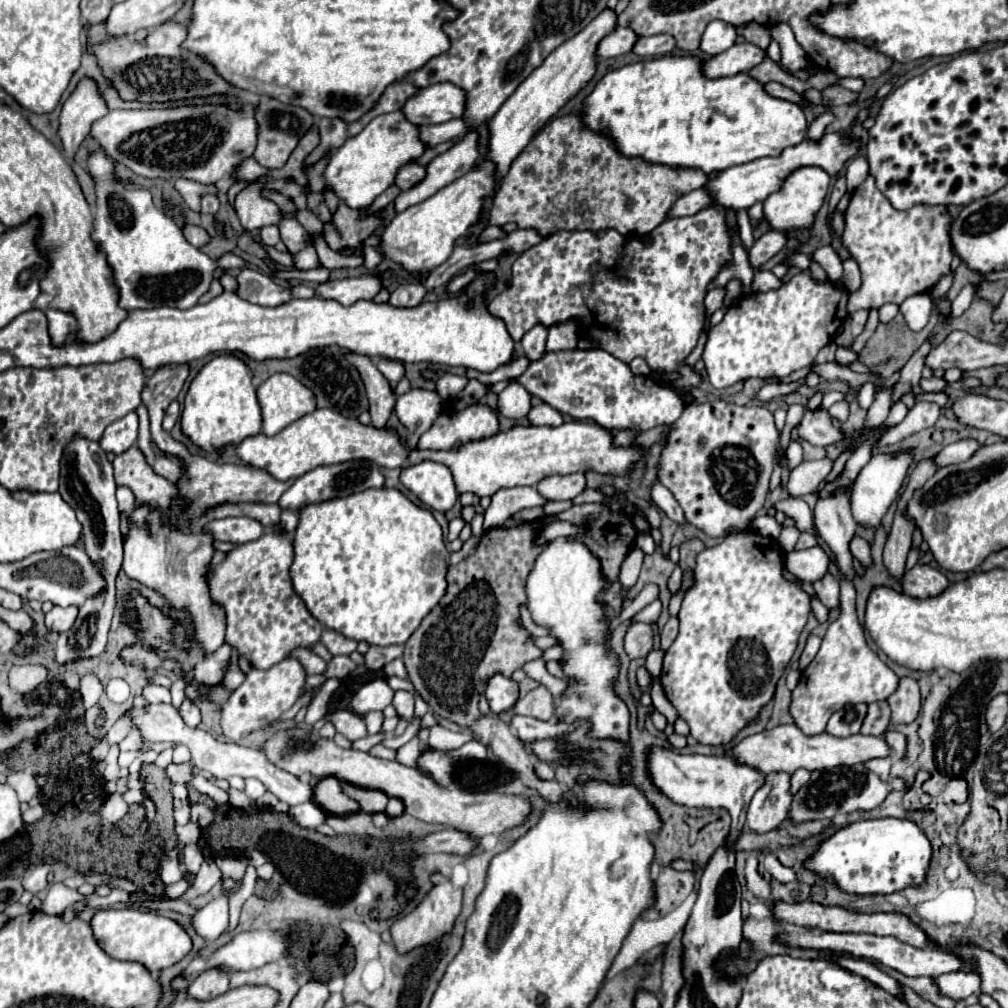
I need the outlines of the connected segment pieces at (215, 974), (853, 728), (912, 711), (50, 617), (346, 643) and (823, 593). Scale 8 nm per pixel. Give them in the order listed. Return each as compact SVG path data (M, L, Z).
M211 970L195 978L187 992L195 1000L213 1000L215 996L221 996L227 990L229 990L229 978L219 970Z
M855 704L855 706L845 706L837 710L827 724L827 732L831 736L851 736L857 734L861 728L861 722L867 714L867 704Z
M899 678L899 686L897 690L887 698L893 716L891 722L893 724L907 724L913 722L919 714L919 706L921 706L921 698L919 698L919 682L915 678Z
M53 606L53 610L45 614L45 626L47 626L49 632L61 634L61 632L65 632L73 626L75 618L77 618L77 608L75 606L67 606L67 608Z
M329 628L323 630L321 642L325 644L325 648L327 648L333 656L337 656L337 654L351 654L351 652L355 652L355 648L357 648L357 642L355 642L355 640L345 638L343 634L339 634L339 632L335 632L335 630L329 630Z
M827 574L825 578L821 578L819 582L815 582L813 584L815 586L815 590L817 590L817 596L819 596L819 600L831 610L831 608L839 608L839 582L831 576L831 574Z

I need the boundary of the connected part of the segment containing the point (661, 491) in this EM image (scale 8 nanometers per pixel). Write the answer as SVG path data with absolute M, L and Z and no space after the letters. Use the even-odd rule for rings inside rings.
M657 482L657 484L653 486L651 496L653 496L653 502L655 502L673 522L677 522L677 524L689 524L687 518L685 518L685 514L683 514L683 510L681 510L681 506L677 504L677 500L671 496L671 492L669 492L663 484Z

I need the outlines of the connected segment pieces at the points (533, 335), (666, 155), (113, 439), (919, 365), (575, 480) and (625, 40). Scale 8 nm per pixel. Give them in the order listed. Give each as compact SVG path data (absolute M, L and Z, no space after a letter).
M535 326L531 332L527 332L521 340L521 346L523 346L523 352L525 356L535 362L535 360L541 360L547 350L545 350L545 340L547 340L547 328L543 326Z
M697 54L661 56L605 74L585 100L585 126L609 134L615 140L619 152L625 156L641 156L647 162L667 166L701 168L705 174L745 164L749 158L779 156L783 148L799 144L807 136L807 122L799 104L769 96L765 84L751 78L747 72L723 78L707 78L703 74L703 62L705 60Z
M129 412L127 416L115 420L103 434L103 440L99 442L105 452L121 454L127 448L131 448L137 442L137 414Z
M927 338L927 340L919 346L919 350L909 358L909 362L905 364L905 368L901 370L901 378L899 378L899 382L897 382L895 390L893 390L893 402L897 402L903 394L907 394L913 384L919 384L921 370L923 370L923 366L925 366L925 356L927 356L929 350L931 350L931 342L933 342L933 338Z
M575 472L571 476L549 476L535 488L545 500L573 500L585 490L585 476L583 472Z
M617 26L617 30L609 36L605 36L597 48L597 56L601 58L613 58L613 56L621 56L633 50L635 42L639 40L639 36L631 30L631 28L621 28Z

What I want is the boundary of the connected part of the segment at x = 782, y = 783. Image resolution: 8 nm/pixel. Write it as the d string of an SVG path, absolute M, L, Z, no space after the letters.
M771 772L765 776L763 786L755 792L749 810L747 826L755 832L769 832L781 824L791 806L791 774Z

